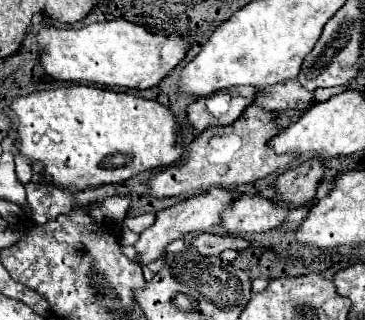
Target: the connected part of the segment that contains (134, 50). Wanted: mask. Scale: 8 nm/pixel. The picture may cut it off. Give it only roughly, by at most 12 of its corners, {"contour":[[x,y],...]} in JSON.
{"contour":[[124,19],[38,33],[58,81],[156,87],[192,47]]}

